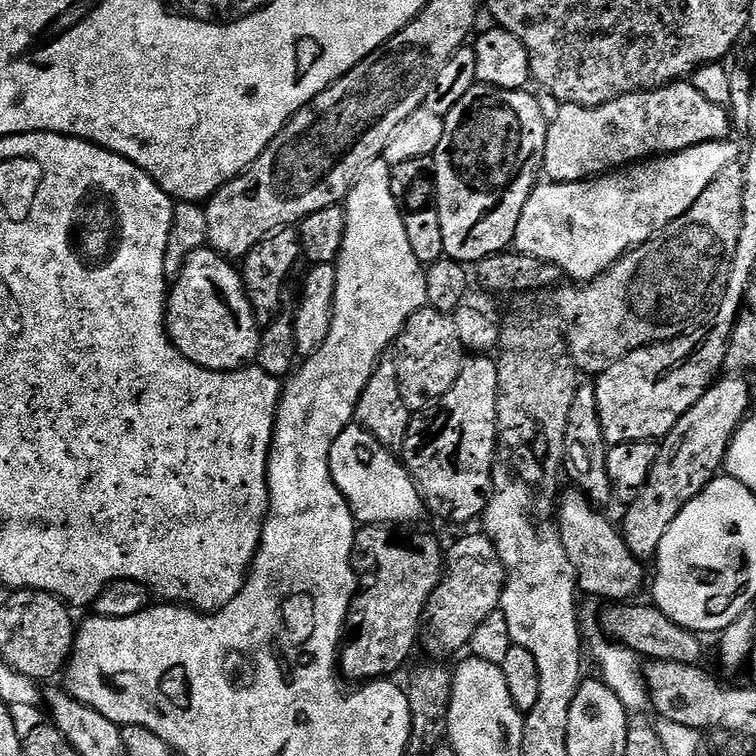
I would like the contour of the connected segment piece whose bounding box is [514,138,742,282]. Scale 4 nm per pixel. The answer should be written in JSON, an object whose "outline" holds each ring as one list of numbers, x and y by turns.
{"outline":[[728,138,715,140,667,156,641,160,605,172,602,176,593,176,590,180,569,184,537,183,526,206,522,206,522,218,518,218,515,251,560,266,569,281,587,282,596,279,631,248,654,239,666,226,682,218,682,214,686,214,686,210,690,210,690,206,702,198,702,190,706,190,706,186,710,186,710,182,714,182,714,178,718,178,718,174,722,174,728,165,741,159,742,148,740,152,739,146,730,141]]}

